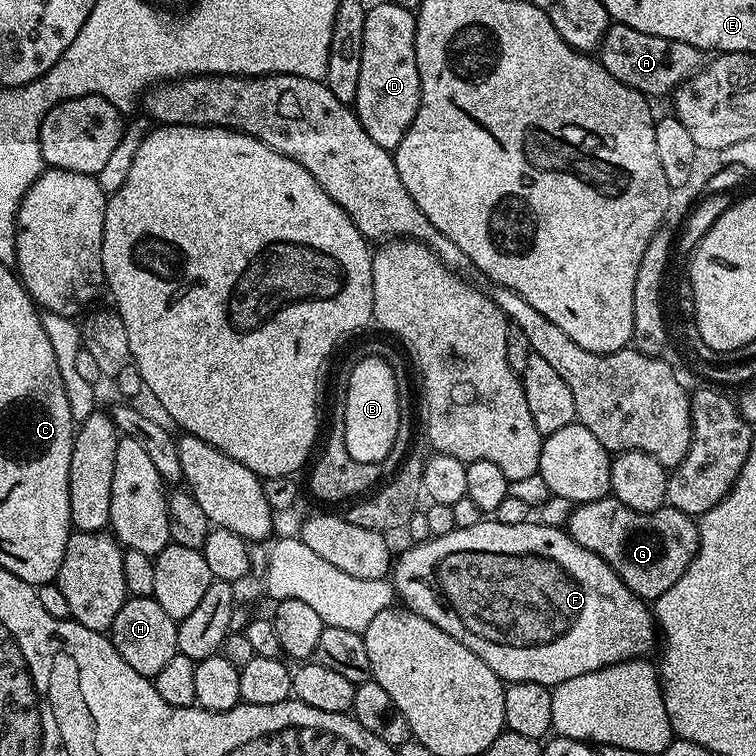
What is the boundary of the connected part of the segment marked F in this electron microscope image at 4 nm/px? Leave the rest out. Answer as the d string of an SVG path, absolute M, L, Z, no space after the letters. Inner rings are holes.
M491 518L481 519L478 526L456 527L450 534L433 536L424 543L413 543L401 556L399 553L395 557L394 567L390 573L390 583L396 589L396 595L402 601L403 607L424 616L430 622L438 625L446 634L450 634L450 638L462 642L462 646L466 646L471 652L478 654L478 658L482 658L482 662L486 662L486 666L490 666L490 670L494 670L494 674L499 680L508 684L538 682L555 686L566 682L567 679L578 678L579 675L602 670L603 667L622 660L647 657L647 652L652 647L655 649L658 644L658 629L653 609L640 597L635 596L622 582L622 578L618 578L618 574L614 574L611 566L602 558L598 558L598 554L578 546L578 542L574 542L563 527L552 527L537 522L518 526L502 526L502 522Z

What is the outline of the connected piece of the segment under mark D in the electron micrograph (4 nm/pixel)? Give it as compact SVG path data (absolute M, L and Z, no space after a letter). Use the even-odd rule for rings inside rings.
M395 2L371 5L366 14L366 30L362 30L362 75L358 78L354 105L362 130L366 130L378 146L394 150L402 142L410 122L414 122L419 105L420 79L413 9L403 8Z

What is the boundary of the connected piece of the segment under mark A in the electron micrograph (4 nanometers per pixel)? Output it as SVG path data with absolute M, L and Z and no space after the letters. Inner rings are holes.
M619 22L609 23L604 41L598 49L600 64L618 82L636 88L644 96L655 98L675 93L684 81L688 80L702 67L701 49L690 46L686 42L678 42L670 38L658 38L654 34L642 34L642 30L634 30L634 26Z

